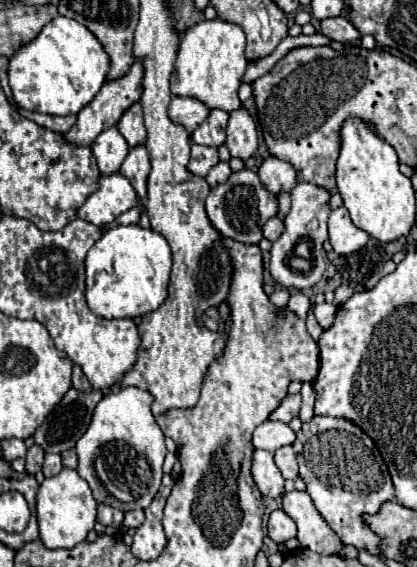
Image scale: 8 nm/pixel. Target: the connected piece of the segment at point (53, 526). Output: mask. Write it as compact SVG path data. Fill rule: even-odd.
M63 467L59 475L47 477L37 491L37 521L41 541L47 549L73 549L77 543L85 541L87 533L95 525L97 501L89 485L77 475L75 469Z

